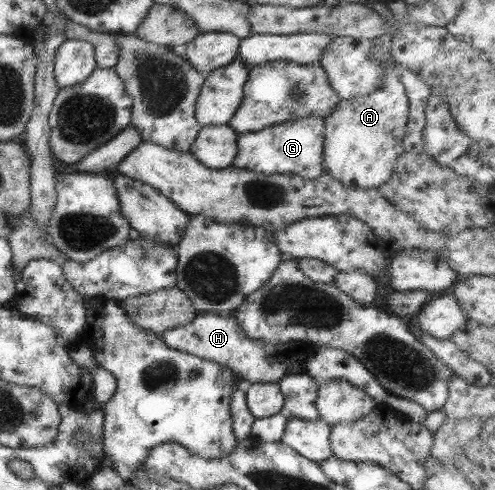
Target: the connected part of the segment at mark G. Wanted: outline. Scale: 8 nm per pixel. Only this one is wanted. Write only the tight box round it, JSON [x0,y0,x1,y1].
[233,117,325,180]

